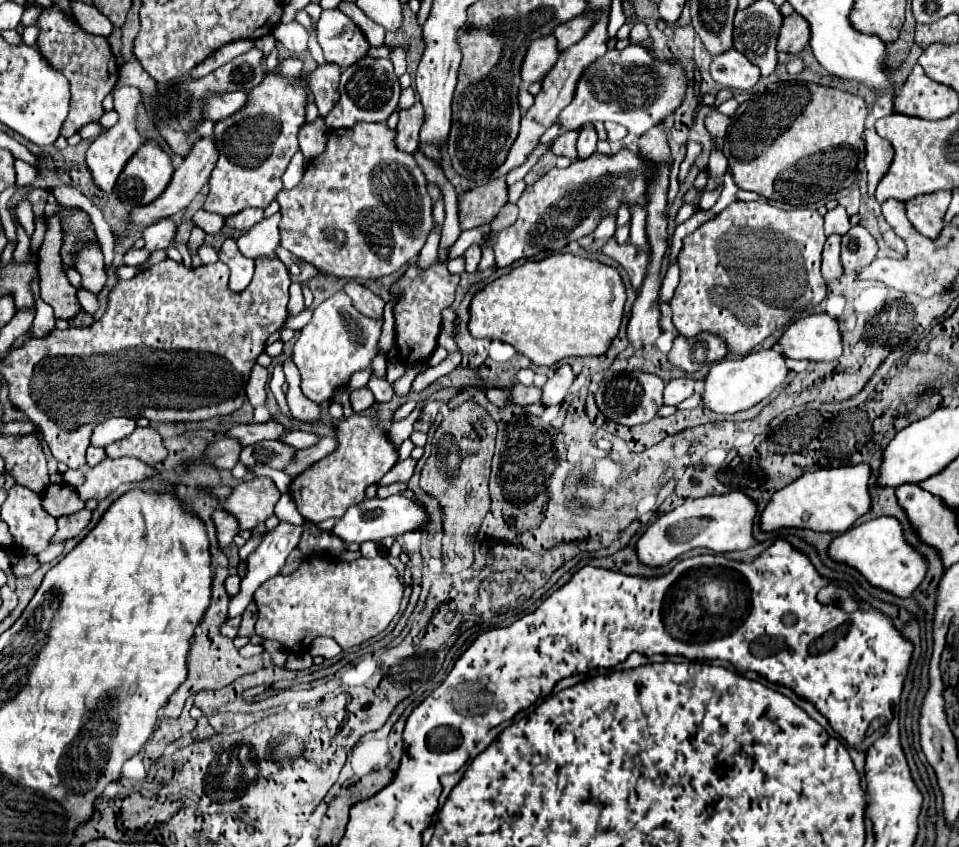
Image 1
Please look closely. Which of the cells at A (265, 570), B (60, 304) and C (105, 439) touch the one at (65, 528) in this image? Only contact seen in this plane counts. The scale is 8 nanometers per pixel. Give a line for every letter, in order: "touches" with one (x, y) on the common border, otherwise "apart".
A: apart
B: apart
C: apart

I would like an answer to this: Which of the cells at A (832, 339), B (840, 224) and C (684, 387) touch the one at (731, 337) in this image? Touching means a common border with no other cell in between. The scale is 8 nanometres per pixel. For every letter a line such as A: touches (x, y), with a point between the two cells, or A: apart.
A: touches (797, 316)
B: touches (823, 227)
C: apart

